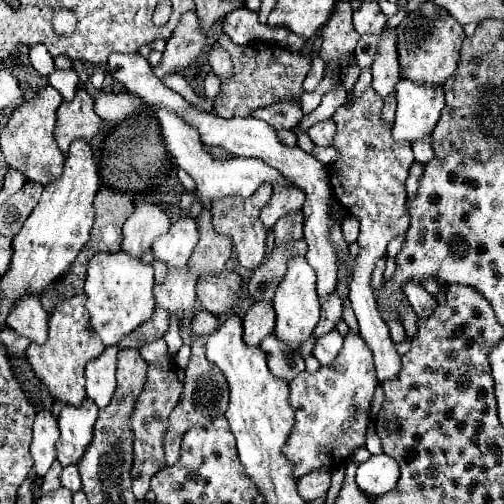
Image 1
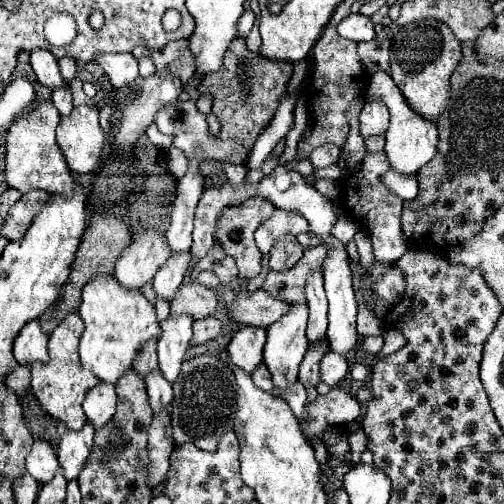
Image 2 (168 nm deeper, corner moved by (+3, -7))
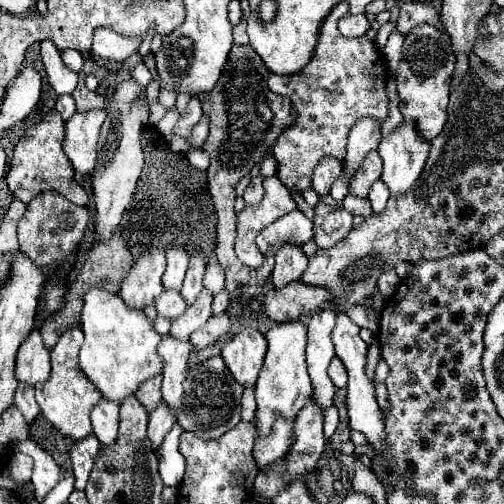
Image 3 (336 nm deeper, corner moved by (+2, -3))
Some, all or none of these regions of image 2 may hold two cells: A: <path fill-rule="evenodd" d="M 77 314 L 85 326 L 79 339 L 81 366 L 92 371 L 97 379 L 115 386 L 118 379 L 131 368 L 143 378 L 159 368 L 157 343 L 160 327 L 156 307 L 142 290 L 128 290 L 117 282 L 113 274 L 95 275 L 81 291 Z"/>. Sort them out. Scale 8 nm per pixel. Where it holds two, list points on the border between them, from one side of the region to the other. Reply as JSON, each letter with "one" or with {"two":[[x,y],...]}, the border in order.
{"A":{"two":[[157,338],[150,338],[137,350],[131,362],[132,367]]}}

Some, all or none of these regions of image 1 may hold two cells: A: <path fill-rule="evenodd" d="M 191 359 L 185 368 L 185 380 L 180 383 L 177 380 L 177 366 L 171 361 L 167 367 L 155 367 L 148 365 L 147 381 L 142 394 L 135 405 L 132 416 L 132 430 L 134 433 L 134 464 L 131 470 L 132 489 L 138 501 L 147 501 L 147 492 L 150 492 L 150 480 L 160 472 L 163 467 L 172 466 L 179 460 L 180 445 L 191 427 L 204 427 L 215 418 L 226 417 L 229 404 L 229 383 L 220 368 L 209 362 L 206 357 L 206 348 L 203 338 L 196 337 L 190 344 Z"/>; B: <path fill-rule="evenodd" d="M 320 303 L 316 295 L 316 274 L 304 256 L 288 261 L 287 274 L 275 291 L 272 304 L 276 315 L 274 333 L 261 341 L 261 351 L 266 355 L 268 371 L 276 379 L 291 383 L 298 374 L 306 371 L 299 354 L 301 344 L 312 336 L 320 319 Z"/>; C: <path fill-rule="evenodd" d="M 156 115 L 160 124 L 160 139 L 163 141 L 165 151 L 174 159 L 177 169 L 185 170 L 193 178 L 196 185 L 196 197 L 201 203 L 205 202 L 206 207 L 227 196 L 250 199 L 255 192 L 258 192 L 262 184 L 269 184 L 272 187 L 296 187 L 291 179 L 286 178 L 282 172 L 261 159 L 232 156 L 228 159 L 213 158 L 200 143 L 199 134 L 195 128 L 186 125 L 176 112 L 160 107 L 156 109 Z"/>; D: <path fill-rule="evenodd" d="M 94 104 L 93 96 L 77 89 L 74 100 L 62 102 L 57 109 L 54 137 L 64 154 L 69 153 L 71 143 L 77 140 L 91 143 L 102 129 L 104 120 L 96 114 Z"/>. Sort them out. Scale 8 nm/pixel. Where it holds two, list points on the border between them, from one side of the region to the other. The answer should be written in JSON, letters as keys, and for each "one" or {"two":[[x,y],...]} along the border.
{"A":{"two":[[182,383],[179,397],[170,411],[163,441],[164,466]]},"B":{"two":[[274,333],[275,338],[282,345],[290,349],[298,349]]},"C":"one","D":"one"}

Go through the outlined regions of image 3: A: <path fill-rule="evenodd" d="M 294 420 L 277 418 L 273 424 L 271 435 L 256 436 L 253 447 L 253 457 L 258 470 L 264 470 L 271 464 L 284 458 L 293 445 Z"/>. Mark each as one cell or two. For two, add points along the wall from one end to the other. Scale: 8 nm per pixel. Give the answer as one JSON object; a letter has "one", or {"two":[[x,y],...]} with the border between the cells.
{"A":"one"}

